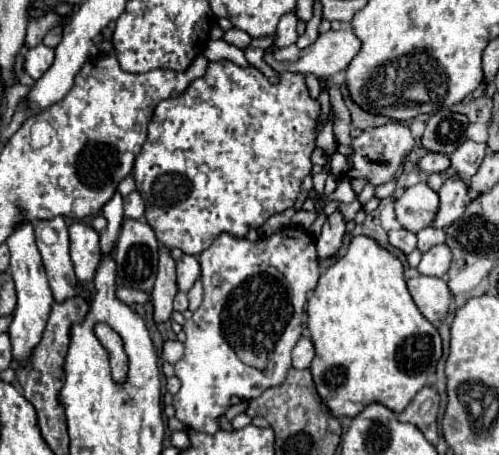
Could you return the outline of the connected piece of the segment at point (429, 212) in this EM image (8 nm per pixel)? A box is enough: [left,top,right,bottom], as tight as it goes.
[396,182,440,232]

